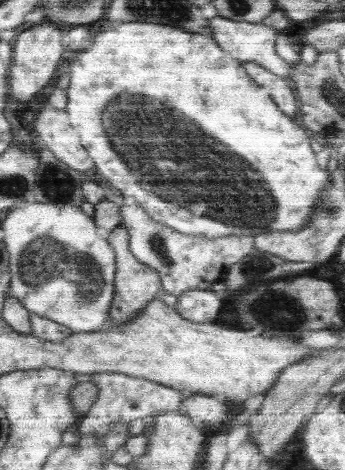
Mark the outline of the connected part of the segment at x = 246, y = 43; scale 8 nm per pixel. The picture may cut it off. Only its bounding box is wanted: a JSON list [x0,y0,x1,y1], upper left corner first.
[209,16,293,78]

